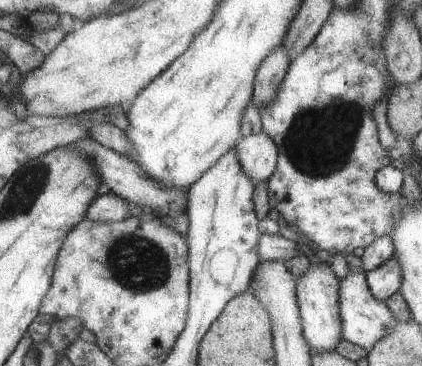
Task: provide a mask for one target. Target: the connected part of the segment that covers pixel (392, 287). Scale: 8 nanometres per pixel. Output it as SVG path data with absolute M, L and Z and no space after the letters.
M394 253L380 267L365 273L370 291L385 302L398 292L403 282L403 269Z

